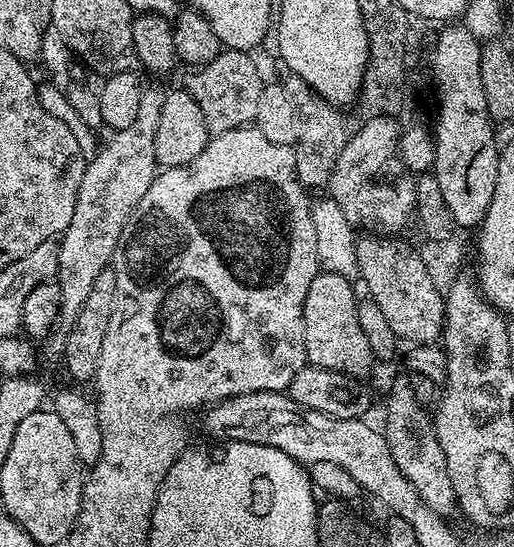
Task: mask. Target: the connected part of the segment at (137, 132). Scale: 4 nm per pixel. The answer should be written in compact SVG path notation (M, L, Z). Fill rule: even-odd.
M147 85L140 96L140 109L137 111L136 121L128 124L128 128L113 131L108 140L89 159L84 172L84 180L80 180L80 192L76 196L76 208L72 216L72 224L60 236L58 247L58 273L56 280L60 284L60 316L57 329L69 332L72 324L76 324L76 316L84 306L84 300L88 298L88 292L92 292L92 284L96 284L96 276L104 272L114 260L114 249L118 246L120 236L140 200L144 200L144 192L152 184L159 169L156 160L156 127L160 125L160 112L164 112L164 100L167 91L158 86Z

